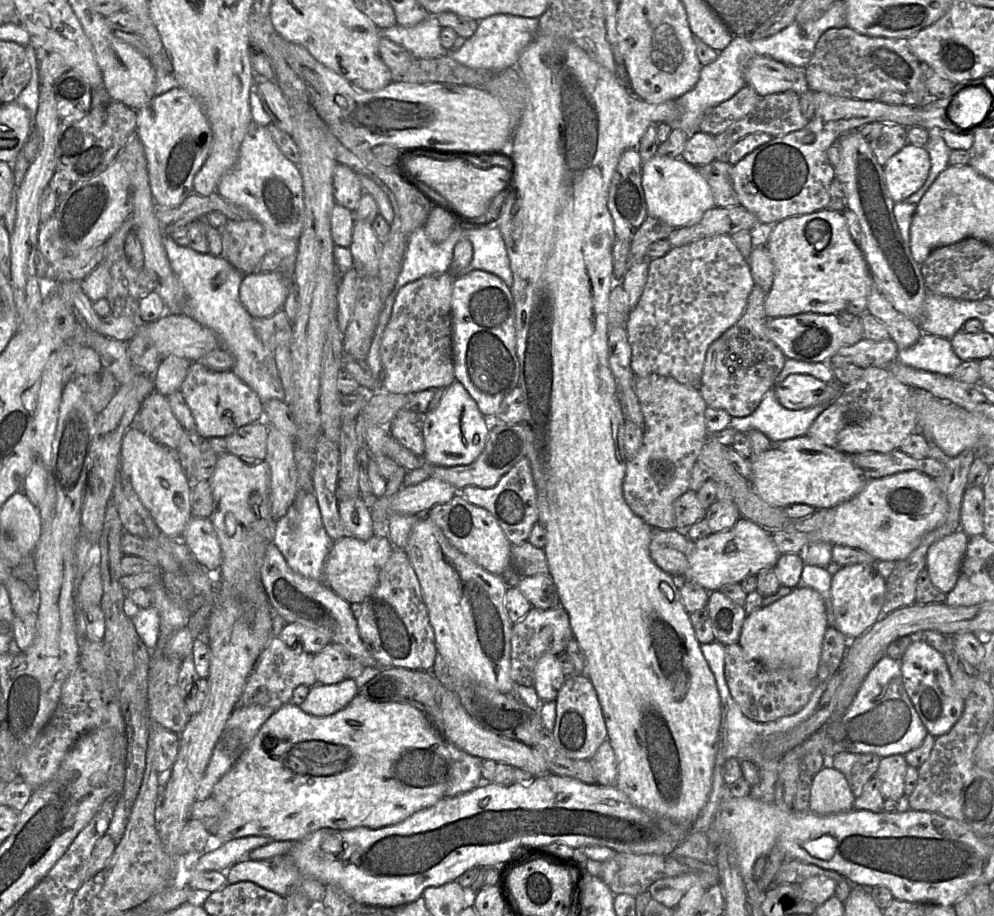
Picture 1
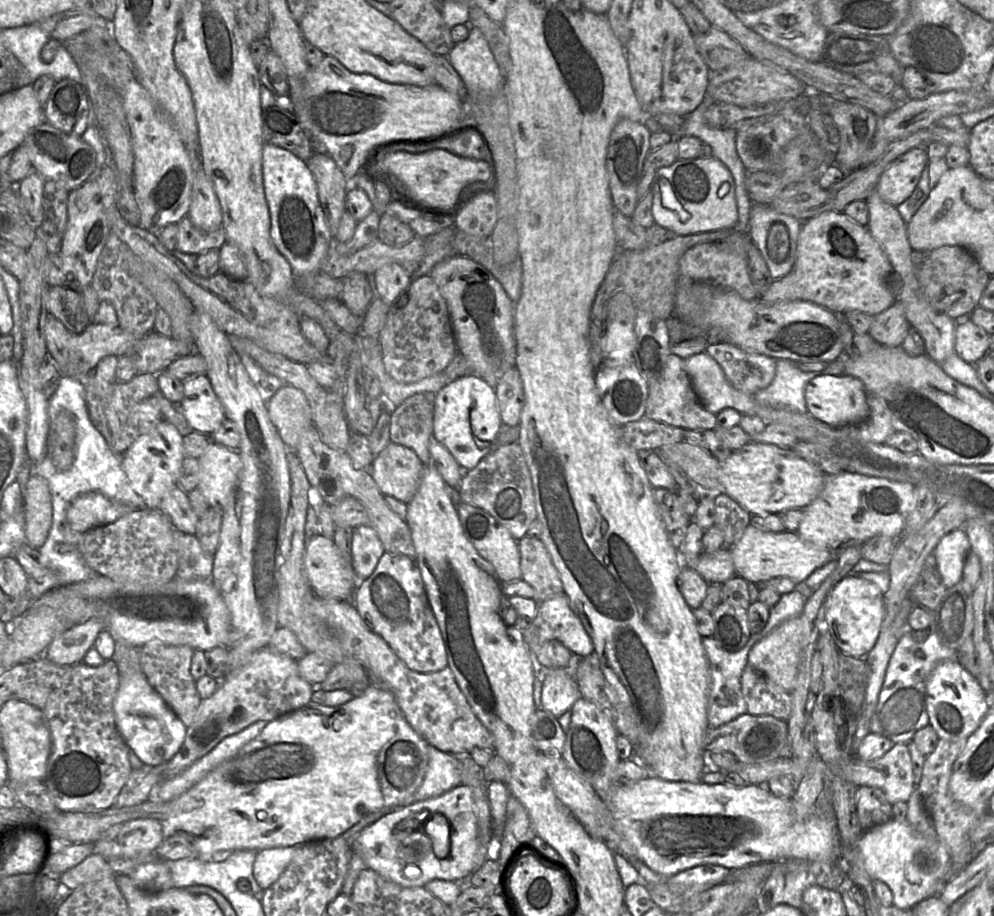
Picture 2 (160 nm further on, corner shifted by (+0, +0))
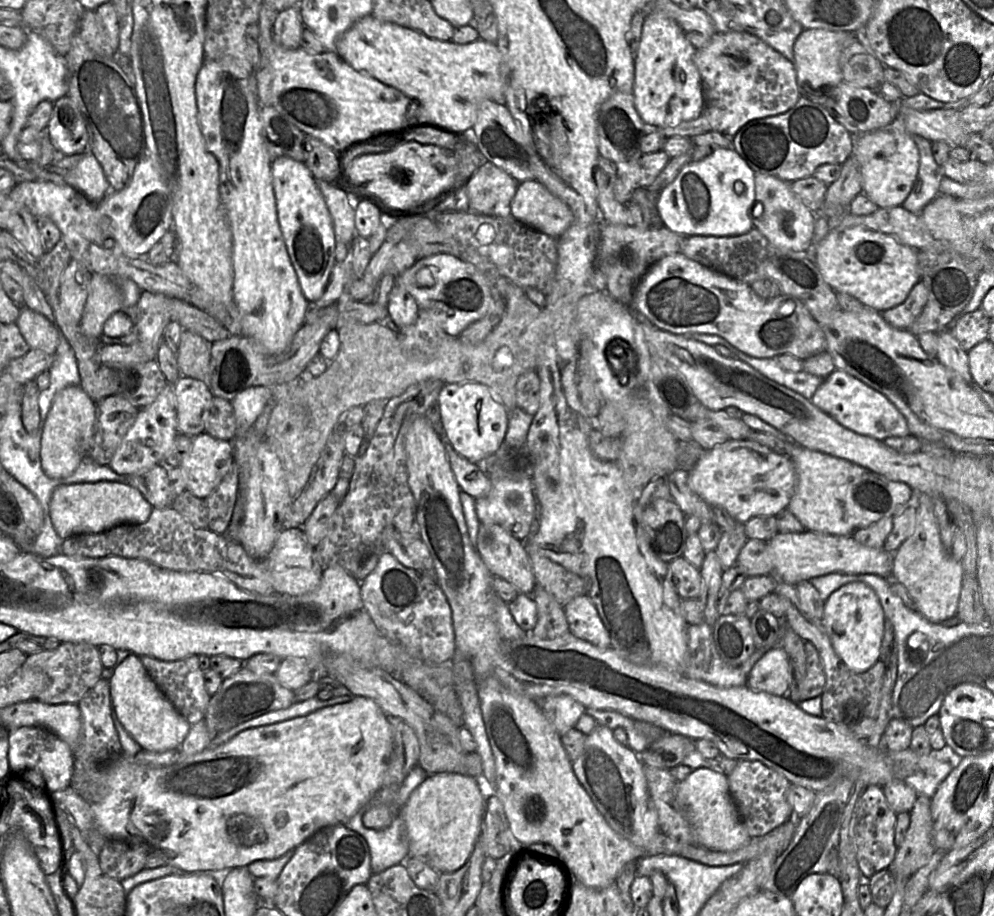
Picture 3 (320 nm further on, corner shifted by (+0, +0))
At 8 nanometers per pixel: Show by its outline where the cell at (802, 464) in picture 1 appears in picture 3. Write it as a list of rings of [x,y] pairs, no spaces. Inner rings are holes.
[[[733,440],[719,444],[705,452],[689,471],[689,486],[710,507],[721,507],[737,522],[746,523],[758,516],[775,516],[787,508],[796,487],[796,470],[788,456],[772,451],[752,440]]]

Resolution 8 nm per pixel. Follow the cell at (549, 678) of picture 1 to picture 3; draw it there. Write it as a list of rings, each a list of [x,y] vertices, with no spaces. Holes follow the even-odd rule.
[[[569,695],[547,697],[543,699],[541,709],[560,736],[575,728],[579,718],[587,710]]]

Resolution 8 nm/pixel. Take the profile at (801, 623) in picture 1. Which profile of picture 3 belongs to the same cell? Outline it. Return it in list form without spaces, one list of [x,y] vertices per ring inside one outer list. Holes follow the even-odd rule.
[[[781,645],[769,649],[752,667],[747,686],[774,696],[785,696],[792,684],[793,670]]]

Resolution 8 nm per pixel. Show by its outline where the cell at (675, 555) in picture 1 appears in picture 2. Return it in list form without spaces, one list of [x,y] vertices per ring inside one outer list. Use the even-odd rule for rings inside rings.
[[[728,547],[711,553],[702,552],[695,560],[685,561],[684,565],[698,572],[709,584],[723,584],[736,576]]]

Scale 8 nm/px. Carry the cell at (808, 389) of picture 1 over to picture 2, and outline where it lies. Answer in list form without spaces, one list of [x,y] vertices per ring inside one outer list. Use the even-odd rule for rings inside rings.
[[[816,376],[807,384],[804,394],[809,414],[832,427],[859,424],[869,415],[868,392],[863,383],[852,376]]]

